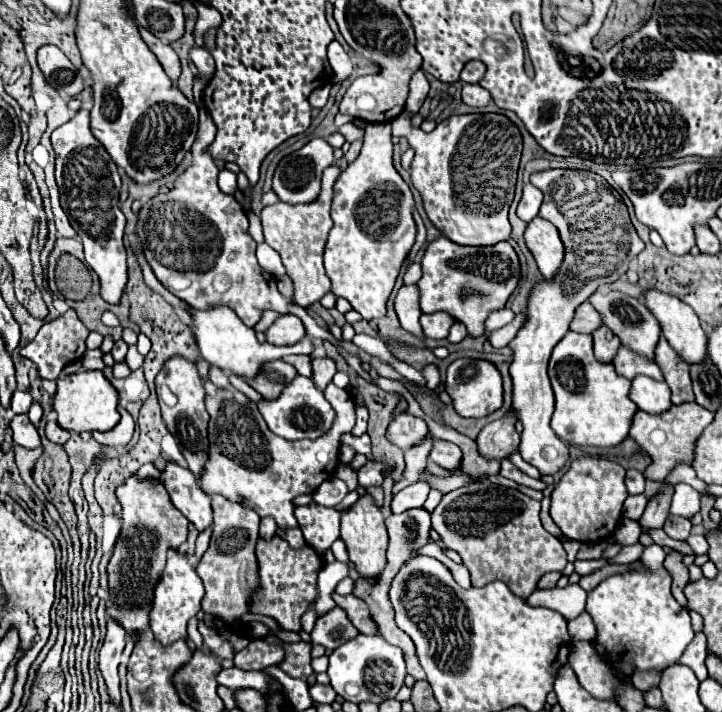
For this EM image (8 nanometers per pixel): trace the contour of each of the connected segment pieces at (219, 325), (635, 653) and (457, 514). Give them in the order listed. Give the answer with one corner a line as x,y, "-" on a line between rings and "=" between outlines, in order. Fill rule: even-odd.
213,305
205,311
201,309
193,309
189,307
189,315
191,315
191,327
193,327
193,335
195,341
199,345
199,351
203,355
203,359
207,359
211,365
227,371
227,373
235,373
239,377
247,377
253,379
259,371
259,367
265,361
273,361
273,359
281,359
285,355
291,353
303,353
303,355
311,355
313,353
313,341
309,337
305,337
299,345
287,345
287,347
277,347
271,343
259,343
255,339
255,331
249,329
233,309
225,307
225,305
=
651,545
639,557
645,569
631,569
601,581
587,593
587,613
597,627
593,647
599,655
611,659
625,659
637,669
663,669
675,663
685,647
691,643
695,631
691,627
689,611
685,611
671,595
671,575
663,567
665,551
=
479,481
447,493
433,511
431,521
443,543
461,555
473,587
485,587
499,579
525,599
537,589
537,579
543,573
563,571
567,565
561,541
543,529
539,511
541,503
517,489

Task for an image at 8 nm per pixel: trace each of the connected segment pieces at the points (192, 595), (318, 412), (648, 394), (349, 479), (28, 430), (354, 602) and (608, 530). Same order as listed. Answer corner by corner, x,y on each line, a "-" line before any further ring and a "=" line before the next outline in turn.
169,551
167,553
167,567
163,571
161,581
155,587
155,597
153,597
153,609
151,609
151,629
155,637
163,645
171,645
177,639
187,637
187,621
199,613
201,609
201,599
203,599
203,583
197,577
195,569
189,565
187,555
179,551
=
297,375
291,383
287,383
285,391
281,391
277,399
271,401
261,399
257,407
269,429
283,439
317,439
329,431
335,419
335,411
329,405
329,401
323,397
323,391
319,391
309,377
301,377
301,375
=
637,375
631,381
629,397
645,413
663,413
671,407
671,391
665,381
655,381
645,375
=
339,463
335,471
335,476
341,478
347,484
349,491
355,490
357,485
357,470
353,470
349,465
=
15,415
11,419
11,429
13,429
13,441
17,445
23,445
27,449
33,449
33,447
41,445
39,433
37,433
35,425
29,421
27,415
=
333,593
331,597
337,603
337,607
341,607
347,613
349,621
359,629
359,633
377,635
377,625
373,623
369,609
365,607
365,601
357,599
355,595
339,595
339,593
=
577,457
567,473
551,491
551,517
567,539
595,543
613,537
621,517
623,501
629,497
625,487
625,469
605,457

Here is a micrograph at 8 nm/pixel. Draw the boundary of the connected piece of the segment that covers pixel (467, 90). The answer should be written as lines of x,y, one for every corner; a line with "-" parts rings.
463,85
463,103
471,107
485,107
491,101
491,95
481,85

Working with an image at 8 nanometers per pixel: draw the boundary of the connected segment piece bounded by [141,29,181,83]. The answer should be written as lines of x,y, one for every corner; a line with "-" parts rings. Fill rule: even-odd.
141,29
141,37
143,37
143,41
147,43
147,47
157,55
157,59
159,59
159,63
163,65
165,73
169,75
169,79
171,79
173,83
177,83
177,79
179,79
179,75
181,75
181,63
179,63
177,53
175,53
169,45
161,43
155,35
151,35
151,33
145,31
145,29

